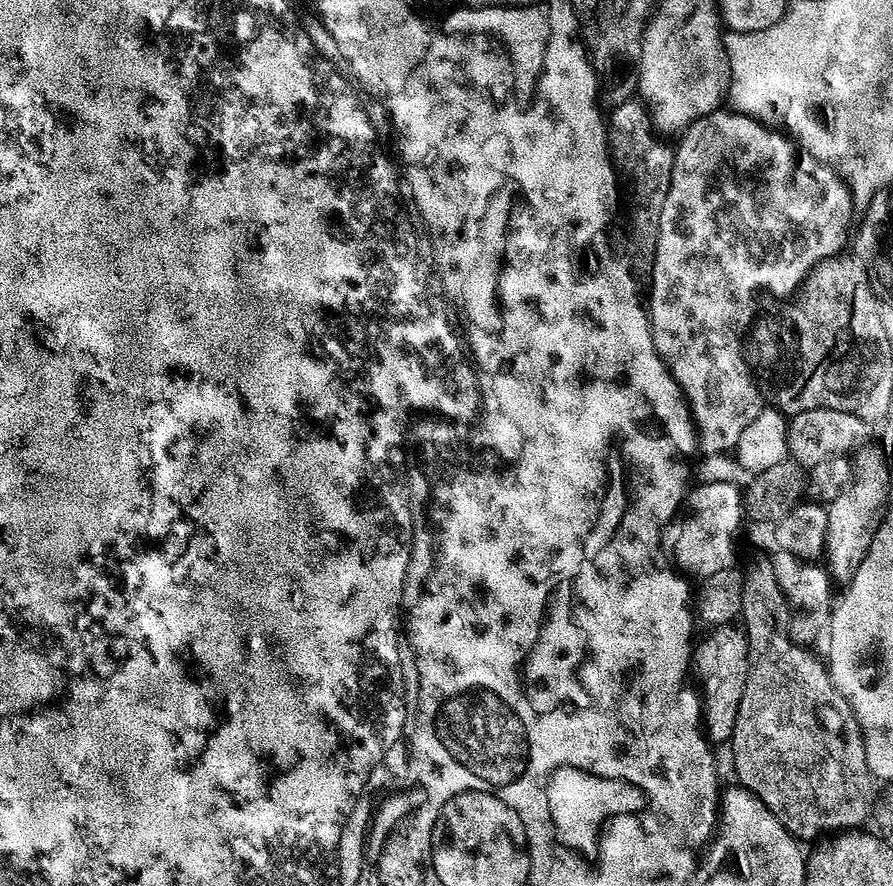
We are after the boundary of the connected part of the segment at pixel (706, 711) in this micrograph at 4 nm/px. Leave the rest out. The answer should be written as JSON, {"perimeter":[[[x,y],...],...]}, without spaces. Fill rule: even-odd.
{"perimeter":[[[729,626],[726,628],[721,628],[719,630],[713,631],[711,633],[712,637],[709,638],[708,641],[705,642],[704,645],[699,645],[698,648],[698,664],[700,660],[700,668],[702,671],[705,672],[708,677],[704,680],[704,692],[702,688],[702,724],[703,727],[706,729],[706,735],[711,741],[713,745],[716,744],[724,744],[727,745],[732,738],[732,731],[734,730],[734,726],[736,725],[736,719],[738,718],[738,706],[742,702],[742,694],[746,690],[746,680],[748,678],[748,637],[744,635],[743,631],[739,627],[736,626]]]}

